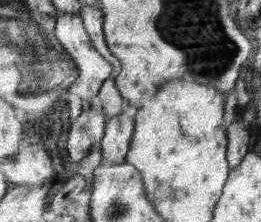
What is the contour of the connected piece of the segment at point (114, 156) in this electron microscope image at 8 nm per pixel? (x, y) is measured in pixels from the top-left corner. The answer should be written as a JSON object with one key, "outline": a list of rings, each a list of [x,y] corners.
{"outline":[[[124,113],[106,120],[106,134],[100,145],[104,151],[105,163],[121,163],[129,153],[129,141],[136,128],[135,117]]]}

